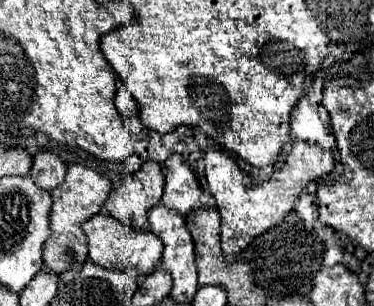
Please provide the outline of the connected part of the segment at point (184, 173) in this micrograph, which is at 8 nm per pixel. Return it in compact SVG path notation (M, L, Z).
M173 154L165 162L167 176L165 176L165 194L161 204L167 210L175 210L181 216L201 206L201 188L199 182L189 168L189 164L183 160L183 156Z

